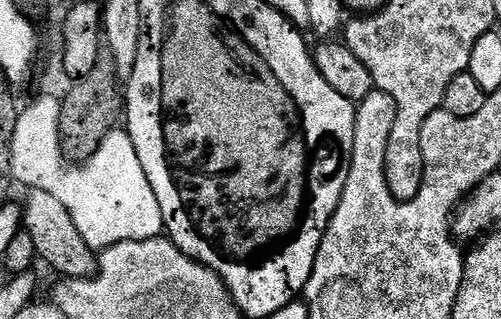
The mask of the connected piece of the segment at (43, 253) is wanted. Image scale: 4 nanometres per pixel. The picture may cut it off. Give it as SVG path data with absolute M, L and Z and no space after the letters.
M31 189L27 193L28 201L22 204L23 231L34 238L34 250L41 261L45 260L61 277L69 280L81 280L87 276L95 276L98 271L98 256L93 248L78 234L78 226L70 218L70 210L54 198L54 194L46 194L46 190Z

